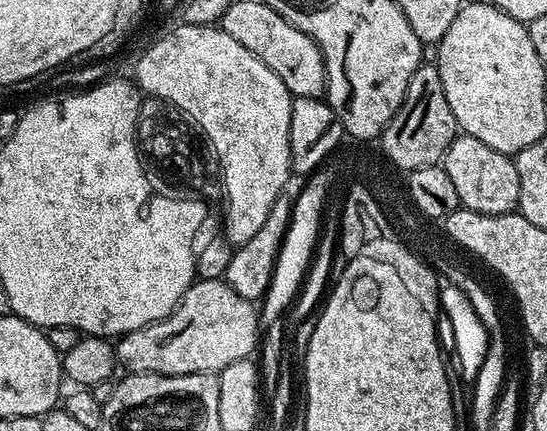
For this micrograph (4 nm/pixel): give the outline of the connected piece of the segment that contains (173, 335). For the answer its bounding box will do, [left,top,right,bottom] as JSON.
[116,278,259,374]

